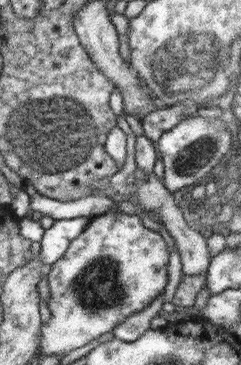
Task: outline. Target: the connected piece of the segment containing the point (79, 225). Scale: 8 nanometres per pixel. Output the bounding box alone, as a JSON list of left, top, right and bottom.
[38,218,91,266]

